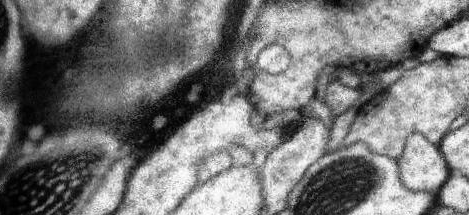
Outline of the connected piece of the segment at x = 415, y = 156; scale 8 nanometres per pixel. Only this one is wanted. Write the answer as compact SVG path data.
M414 133L408 138L404 155L398 161L403 184L413 193L427 192L437 195L450 179L444 156L441 156L439 147L421 134Z

